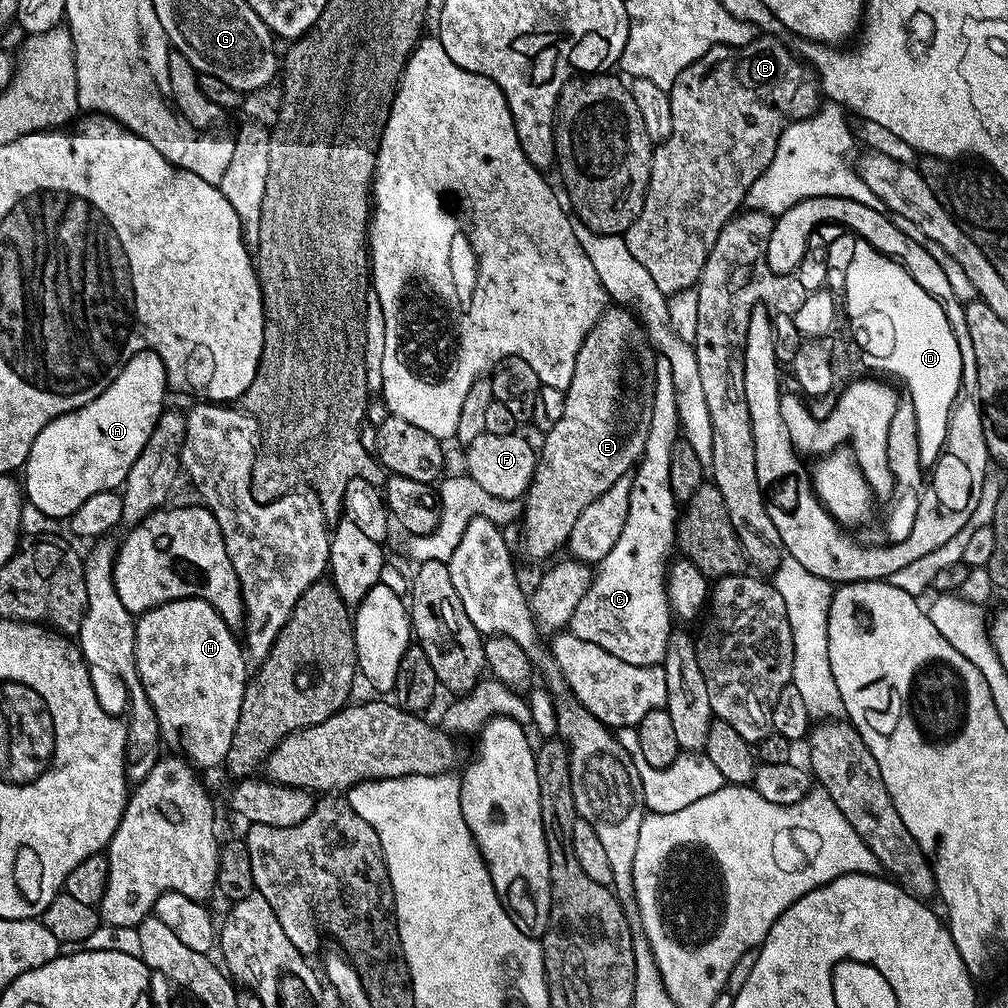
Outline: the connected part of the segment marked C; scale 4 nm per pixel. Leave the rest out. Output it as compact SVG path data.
M654 426L649 430L638 471L631 477L630 506L626 524L622 526L622 534L618 534L614 550L610 550L610 554L606 554L606 558L600 561L594 576L594 585L586 590L582 602L578 602L570 618L570 631L574 635L586 642L594 642L594 646L602 646L602 650L614 654L614 658L622 658L622 662L630 662L634 666L663 665L664 655L668 652L668 639L674 631L674 617L672 607L668 605L666 583L670 557L673 555L671 552L674 552L676 542L678 519L678 501L668 477L673 447L674 441L666 429Z

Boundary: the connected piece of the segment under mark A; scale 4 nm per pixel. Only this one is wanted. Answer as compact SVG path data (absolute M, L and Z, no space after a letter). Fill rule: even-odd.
M139 352L122 366L118 378L94 398L94 402L86 402L73 412L54 418L34 438L34 446L30 446L30 454L25 462L22 475L22 492L27 503L33 504L46 515L67 518L86 502L86 498L99 492L110 492L119 489L127 481L130 466L138 462L158 418L166 410L164 395L169 395L168 375L164 369L162 358L156 352Z

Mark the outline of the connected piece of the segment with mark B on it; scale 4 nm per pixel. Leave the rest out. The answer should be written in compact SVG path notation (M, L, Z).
M764 34L754 43L741 48L716 44L710 50L706 50L706 54L702 54L702 58L698 58L698 62L686 66L686 70L682 70L682 74L678 74L678 78L672 83L668 92L670 114L674 118L674 130L670 134L670 138L652 153L652 173L648 179L648 192L644 196L644 205L636 221L623 235L626 246L630 246L630 254L634 254L634 258L638 258L638 262L642 262L642 266L646 266L646 271L650 274L650 278L654 278L658 290L662 290L665 294L682 292L686 288L693 287L699 281L702 270L706 266L706 258L710 258L710 250L714 250L714 242L718 242L718 234L722 234L728 221L741 211L750 186L754 186L754 182L758 182L758 178L766 170L766 166L770 166L770 162L774 158L774 150L778 150L778 142L785 130L788 129L788 125L796 120L805 120L807 116L813 116L821 107L822 93L816 73L793 49L792 53L782 41L776 39L780 38L772 34Z

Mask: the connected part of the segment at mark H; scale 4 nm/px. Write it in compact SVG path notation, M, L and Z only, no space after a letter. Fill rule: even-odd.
M182 598L154 606L154 610L139 613L135 621L136 669L146 690L146 698L150 698L150 706L154 706L161 741L197 769L219 769L230 750L234 726L238 726L242 698L250 679L249 661L237 633L224 621L222 614L210 606L210 602L198 598Z

